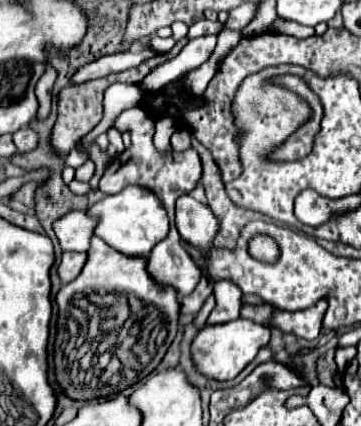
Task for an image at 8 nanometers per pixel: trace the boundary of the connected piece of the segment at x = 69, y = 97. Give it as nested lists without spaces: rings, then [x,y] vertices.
[[[187,37],[179,39],[171,51],[161,53],[161,57],[151,57],[149,61],[143,61],[139,67],[125,69],[125,71],[121,71],[121,73],[113,73],[113,75],[105,77],[105,79],[87,81],[87,83],[83,83],[83,85],[67,85],[65,89],[61,89],[61,91],[59,91],[59,97],[57,97],[57,121],[55,121],[55,125],[53,125],[53,129],[51,129],[51,135],[49,135],[49,143],[51,143],[51,147],[55,149],[55,153],[61,155],[61,157],[65,157],[65,155],[79,143],[79,139],[81,139],[85,133],[89,133],[89,131],[103,119],[103,93],[105,93],[105,89],[107,89],[111,83],[123,81],[123,83],[133,83],[133,85],[137,85],[153,67],[157,67],[159,63],[163,63],[163,61],[167,61],[167,59],[173,59],[173,57],[181,51],[181,47],[187,45],[187,41],[189,41]]]

